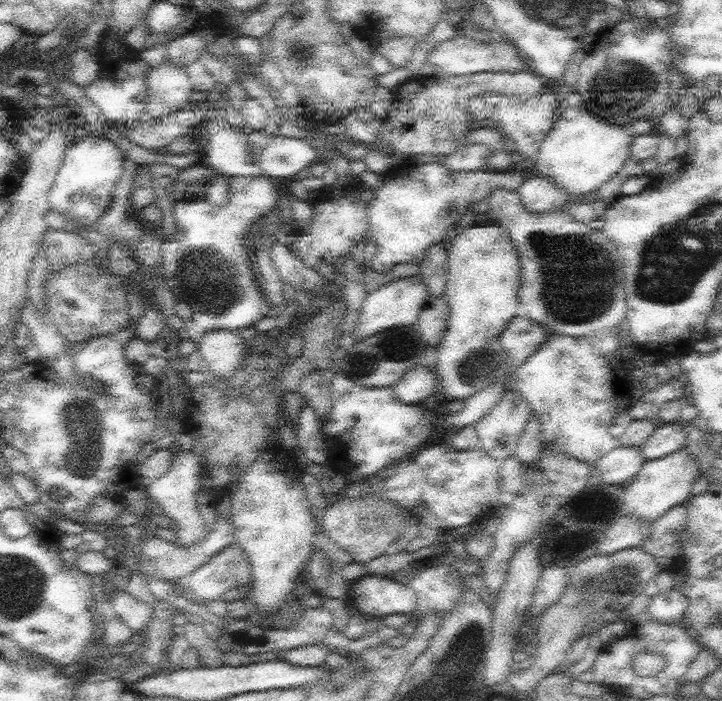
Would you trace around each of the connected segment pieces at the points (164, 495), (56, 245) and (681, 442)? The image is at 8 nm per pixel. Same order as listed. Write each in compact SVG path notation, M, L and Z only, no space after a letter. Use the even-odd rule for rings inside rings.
M179 444L171 446L169 450L173 452L169 470L161 478L157 478L153 484L149 484L145 488L145 492L161 504L163 512L171 520L175 520L173 524L177 528L177 548L189 548L193 544L199 544L207 536L207 528L203 524L203 518L197 508L197 490L201 486L201 476L199 476L201 474L201 458L191 450L183 450Z
M65 228L61 230L47 230L43 234L41 240L41 250L45 252L45 260L47 260L47 276L43 282L43 288L47 292L49 286L49 276L59 274L61 270L73 268L77 264L89 264L89 262L97 262L99 258L99 250L95 246L89 246L85 238L81 238L79 234L67 232Z
M669 424L669 426L657 428L639 448L641 448L643 458L651 462L651 460L661 460L663 456L669 456L681 450L685 446L685 440L687 440L687 434L683 432L683 426Z

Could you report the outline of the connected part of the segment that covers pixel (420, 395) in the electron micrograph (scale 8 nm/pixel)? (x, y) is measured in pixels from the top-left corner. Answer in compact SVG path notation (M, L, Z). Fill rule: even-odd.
M417 364L403 378L399 378L397 384L389 388L393 388L395 398L399 398L403 404L419 404L427 400L433 392L437 392L437 374L433 368L427 370Z

